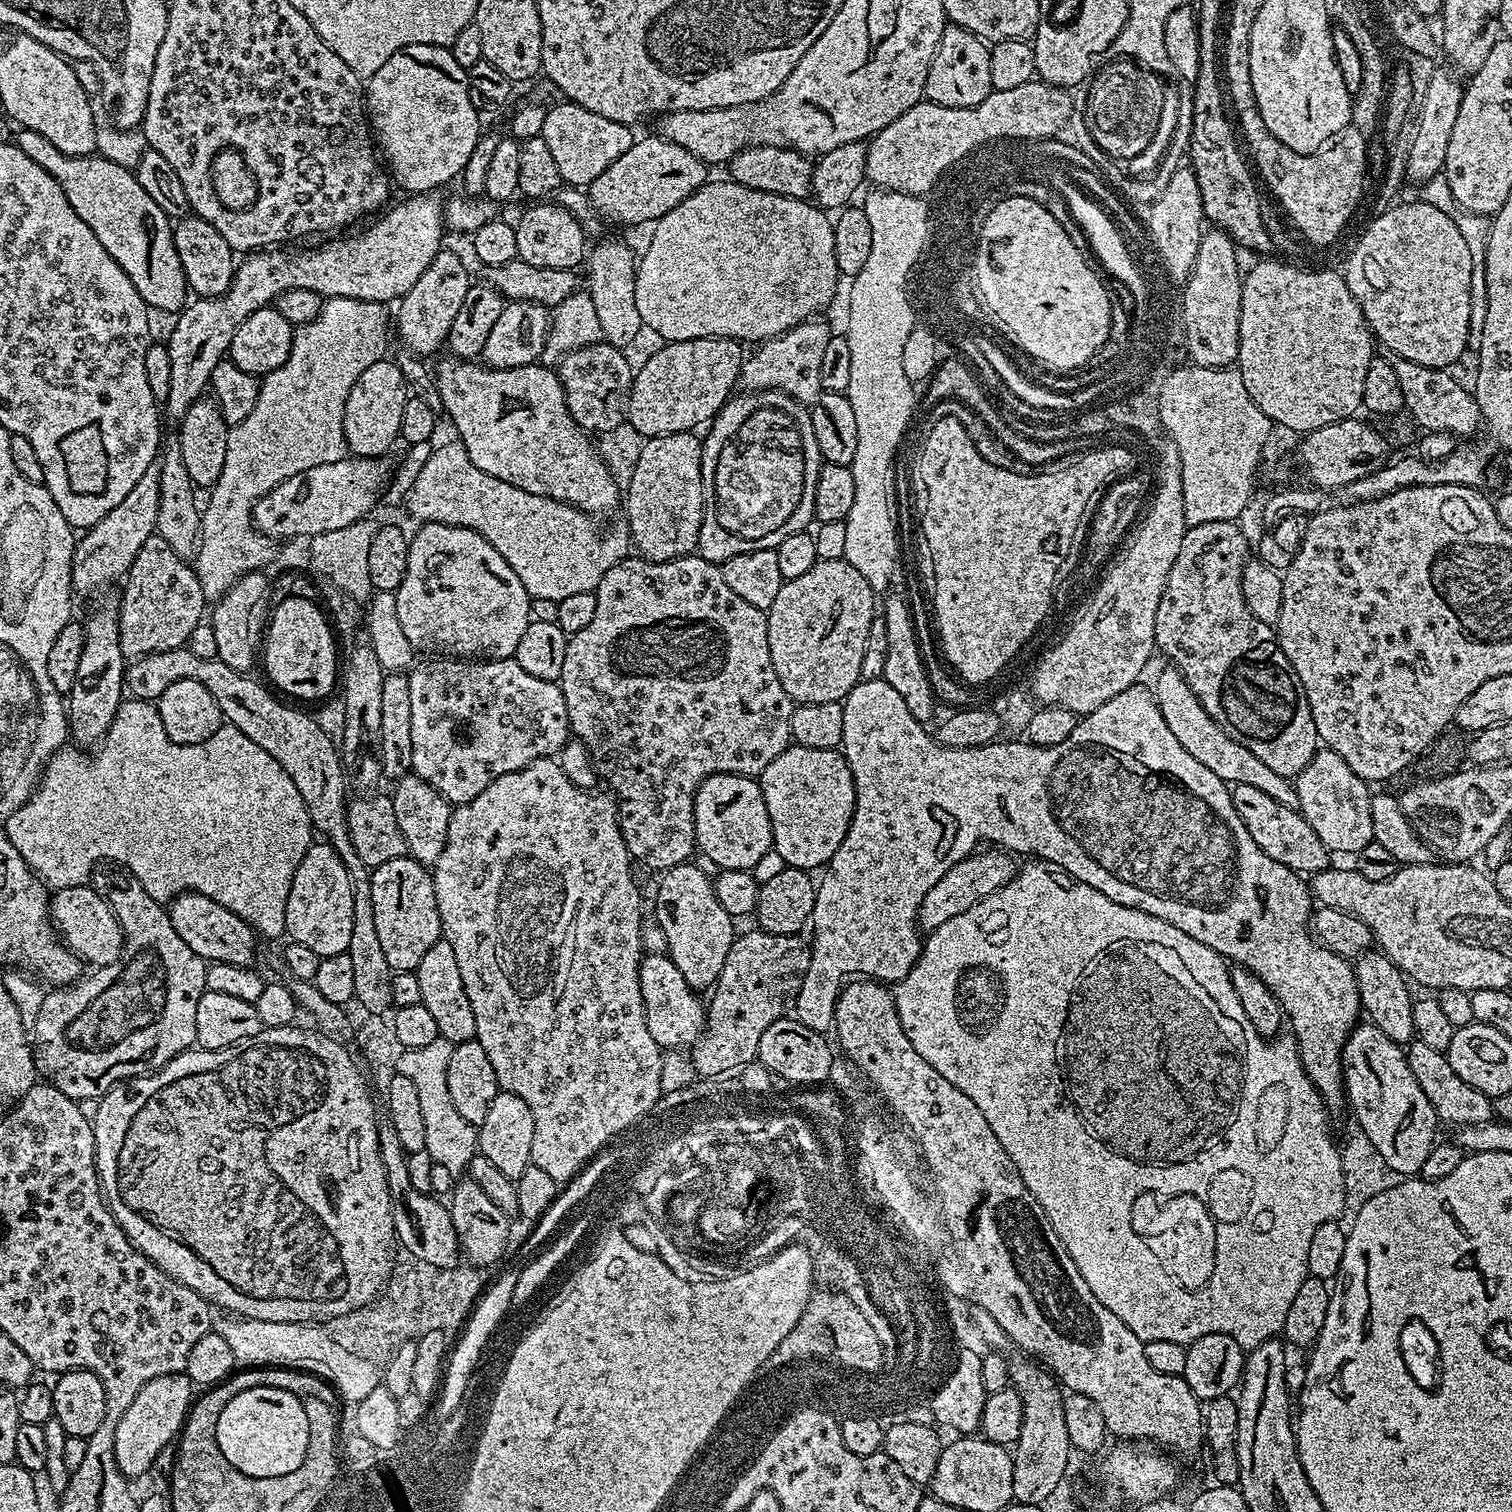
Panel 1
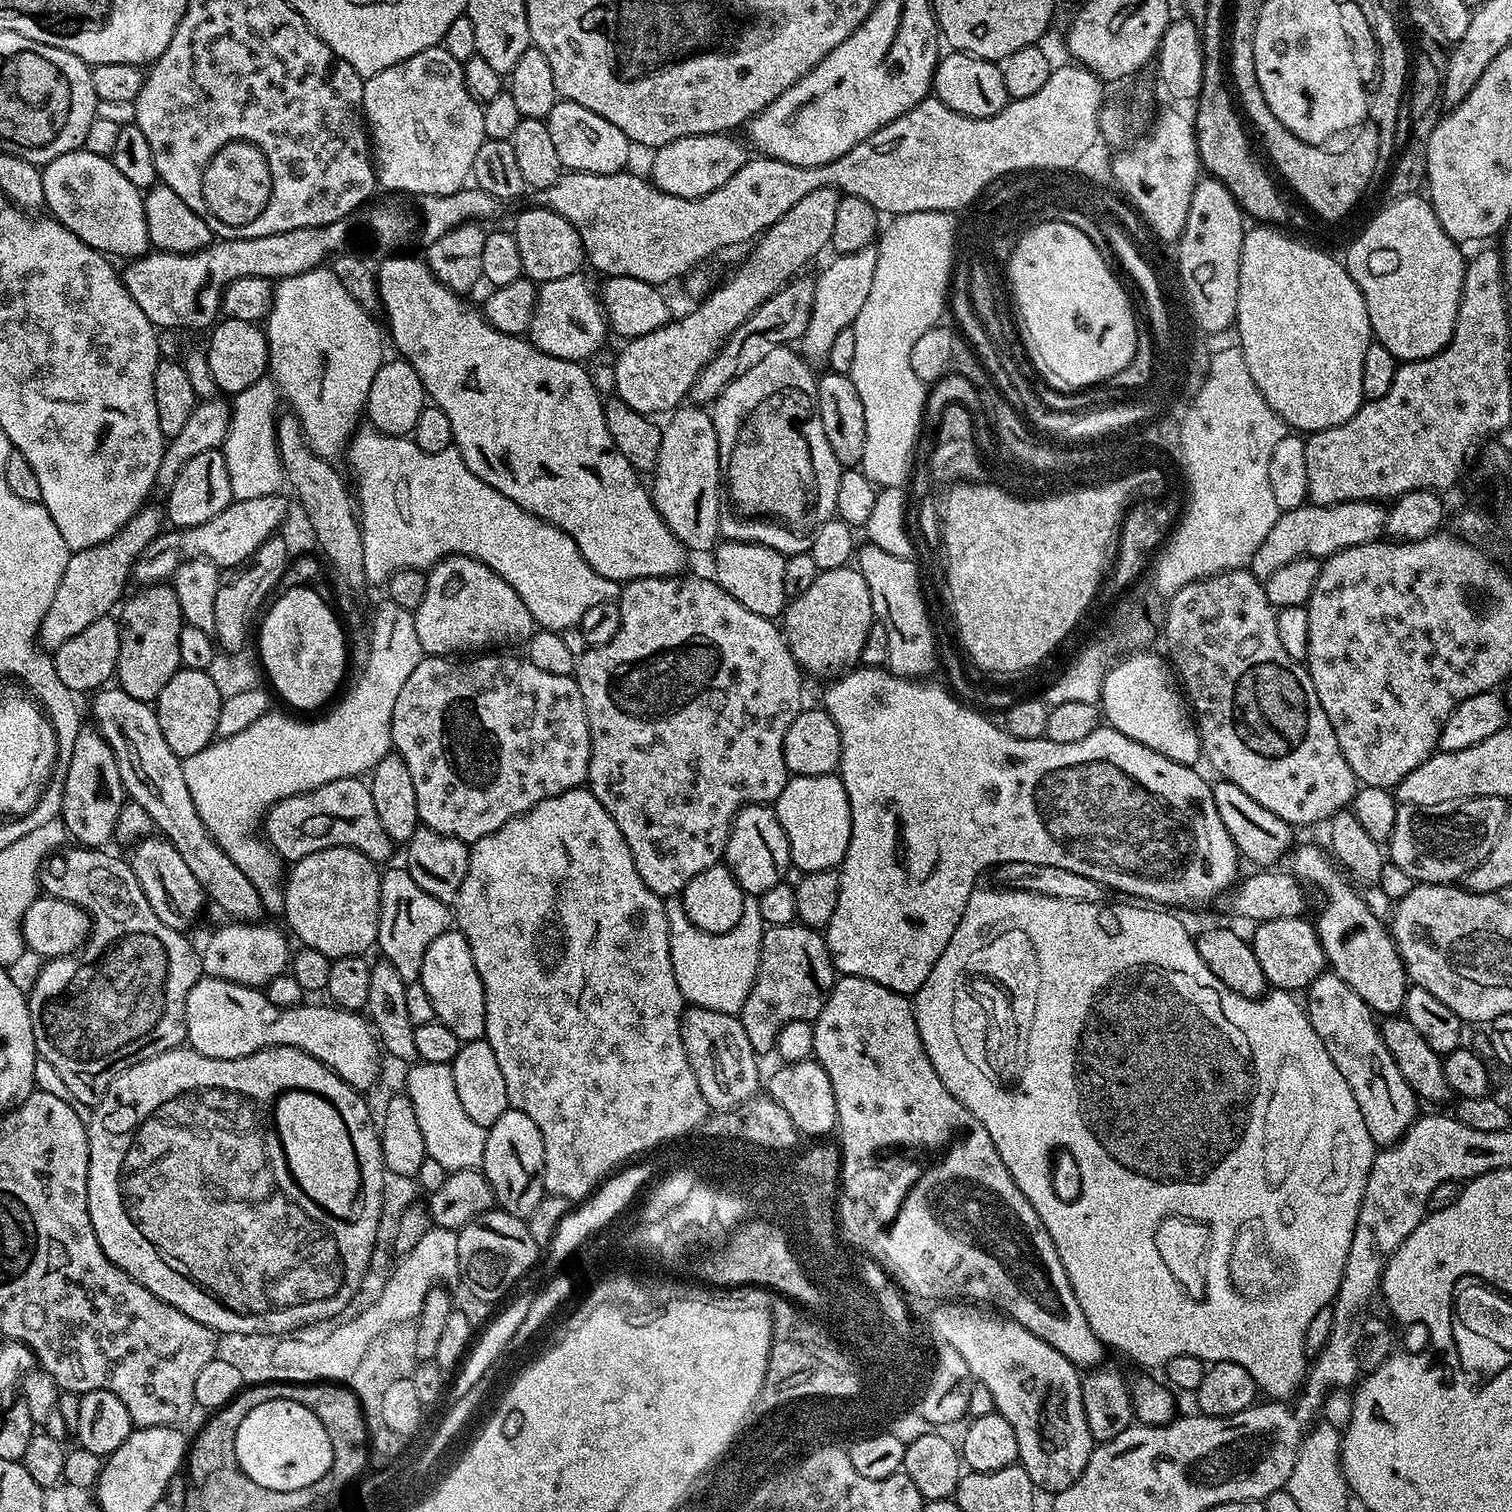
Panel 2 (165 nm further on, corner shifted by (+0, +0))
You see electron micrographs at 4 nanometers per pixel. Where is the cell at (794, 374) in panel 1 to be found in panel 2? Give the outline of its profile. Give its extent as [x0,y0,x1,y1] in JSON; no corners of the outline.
[798,246,878,362]

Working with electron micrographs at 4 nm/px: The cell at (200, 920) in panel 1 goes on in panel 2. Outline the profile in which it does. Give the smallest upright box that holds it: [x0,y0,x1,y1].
[130,834,206,930]

